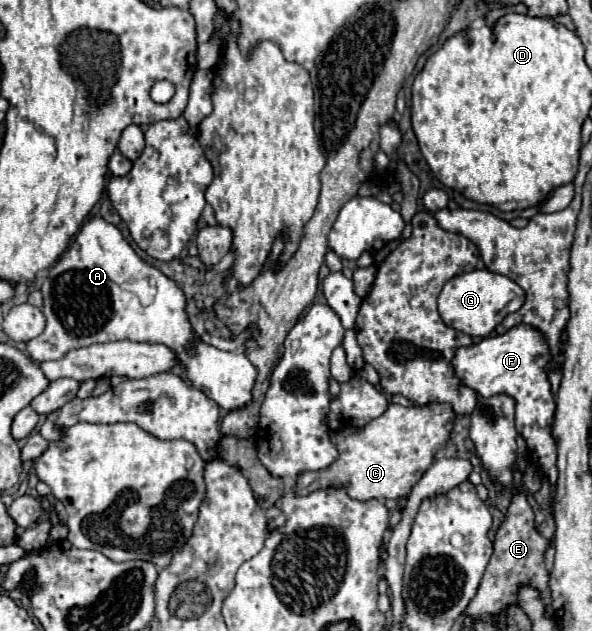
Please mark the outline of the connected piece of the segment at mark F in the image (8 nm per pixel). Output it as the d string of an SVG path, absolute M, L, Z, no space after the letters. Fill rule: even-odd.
M515 325L503 335L485 337L483 341L459 349L453 357L453 367L457 377L475 389L481 397L493 397L499 393L507 393L517 401L515 427L527 443L529 463L555 487L557 481L557 451L555 441L551 437L551 423L555 413L555 397L551 393L551 383L547 377L547 363L551 361L549 345L545 335L531 325Z

